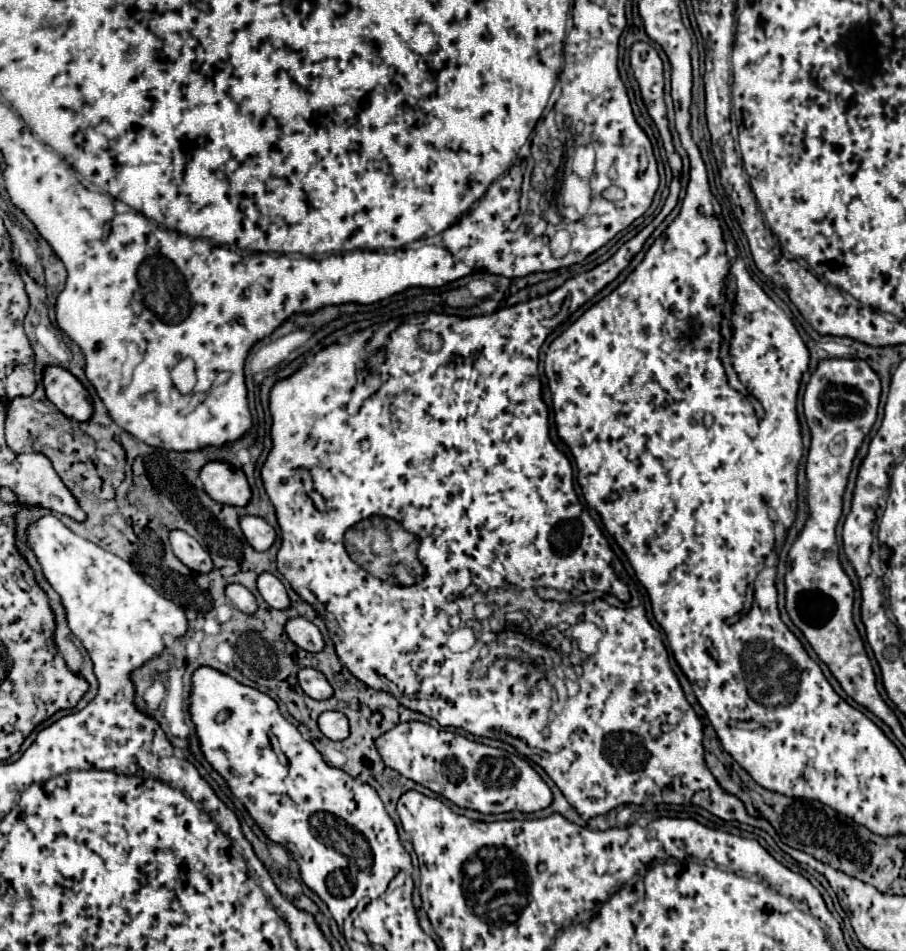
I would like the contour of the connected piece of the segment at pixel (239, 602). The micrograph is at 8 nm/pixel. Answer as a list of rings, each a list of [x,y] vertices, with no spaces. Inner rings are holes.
[[[231,584],[231,586],[227,586],[225,596],[229,598],[229,602],[231,602],[235,608],[239,608],[239,610],[245,612],[245,614],[253,614],[253,612],[257,610],[255,596],[253,596],[245,586]]]

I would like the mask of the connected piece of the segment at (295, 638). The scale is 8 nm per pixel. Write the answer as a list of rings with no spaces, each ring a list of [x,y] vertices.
[[[301,616],[291,618],[285,626],[285,634],[301,650],[307,650],[307,652],[321,652],[323,650],[323,636],[321,636],[319,628],[313,622],[309,622],[307,618],[301,618]]]

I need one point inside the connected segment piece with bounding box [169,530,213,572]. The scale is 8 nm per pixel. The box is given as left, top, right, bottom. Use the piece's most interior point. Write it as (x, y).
(187, 549)

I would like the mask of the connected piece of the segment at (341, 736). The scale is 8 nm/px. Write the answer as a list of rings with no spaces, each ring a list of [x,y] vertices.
[[[323,712],[319,716],[319,730],[329,740],[345,740],[349,736],[347,716],[343,712]]]

